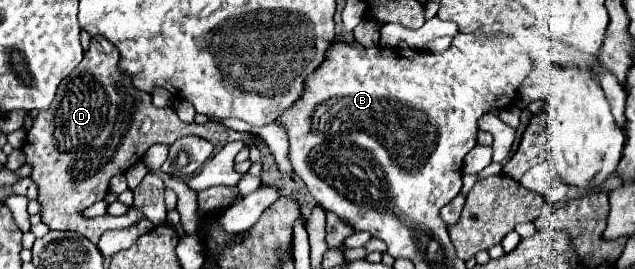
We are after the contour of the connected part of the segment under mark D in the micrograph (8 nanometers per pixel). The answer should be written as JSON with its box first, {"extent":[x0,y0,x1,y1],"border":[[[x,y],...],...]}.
{"extent":[23,38,257,244],"border":[[[93,38],[89,52],[85,52],[81,64],[69,74],[71,78],[65,78],[63,84],[57,90],[57,96],[53,100],[55,106],[47,108],[45,112],[39,112],[33,128],[27,132],[27,140],[23,146],[23,152],[27,154],[27,164],[33,166],[31,180],[39,188],[39,204],[41,204],[41,220],[51,228],[51,230],[73,230],[79,232],[83,238],[91,240],[97,244],[101,234],[105,230],[127,228],[144,218],[144,214],[131,207],[127,214],[122,216],[104,215],[97,218],[85,219],[79,212],[99,200],[105,198],[109,180],[119,174],[129,170],[135,162],[141,160],[141,156],[153,146],[153,144],[173,144],[181,136],[199,136],[211,142],[213,146],[225,146],[227,142],[241,140],[245,146],[257,146],[257,138],[249,134],[235,132],[231,128],[225,128],[223,124],[215,122],[205,122],[205,124],[185,124],[177,118],[175,110],[171,108],[155,108],[151,104],[151,96],[147,92],[137,92],[133,84],[129,84],[129,76],[121,76],[117,72],[117,48],[109,44],[105,38]]]}

